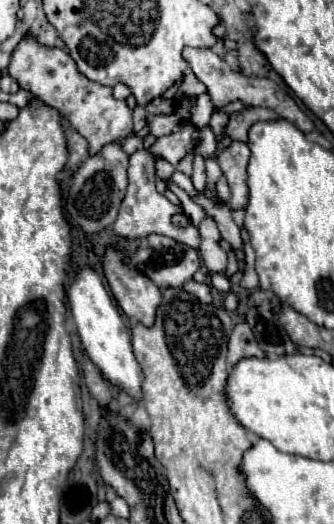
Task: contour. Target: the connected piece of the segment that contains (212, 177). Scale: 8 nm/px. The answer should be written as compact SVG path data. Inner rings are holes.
M217 156L207 158L205 164L207 164L207 184L209 184L209 190L205 190L205 194L215 200L215 182L217 182L217 178L221 176L221 168L219 168L219 164L217 164Z

